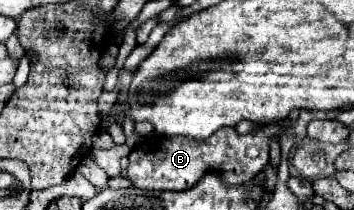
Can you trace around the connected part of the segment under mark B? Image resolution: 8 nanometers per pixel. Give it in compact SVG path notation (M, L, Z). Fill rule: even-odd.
M265 125L263 129L239 135L233 127L223 127L215 131L209 139L197 141L192 137L175 136L168 138L154 137L146 139L129 153L127 177L137 189L155 189L155 191L181 191L193 187L205 171L221 171L227 183L249 183L269 161L269 139L275 137L283 127ZM145 155L145 161L143 161ZM159 161L159 177L157 177Z

